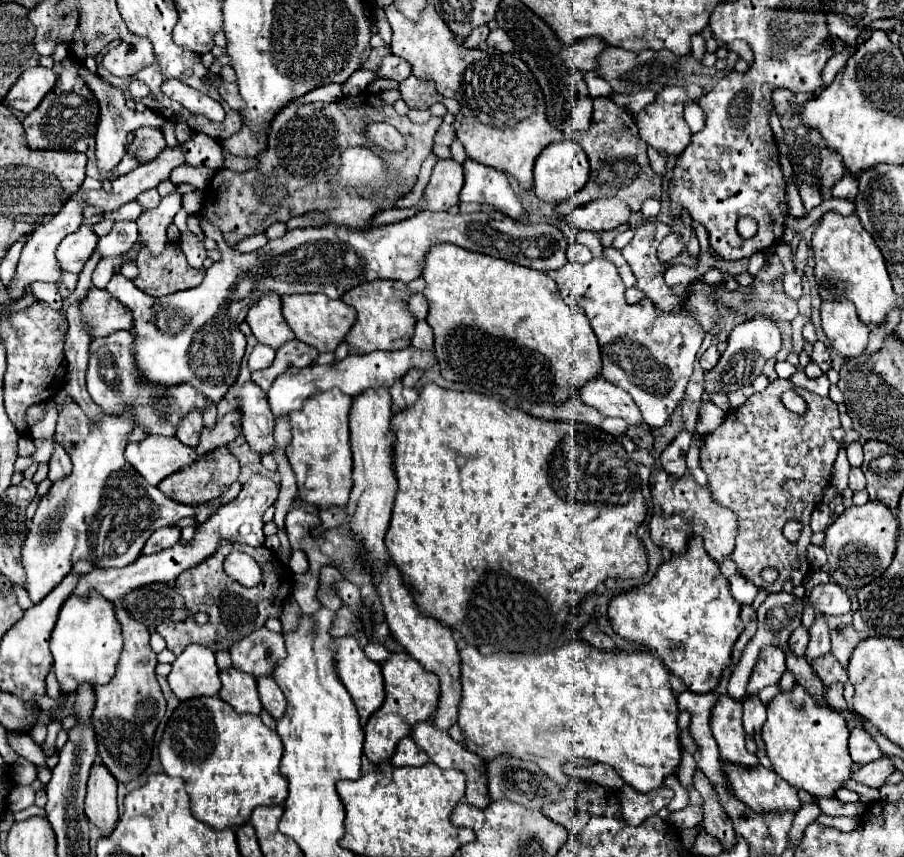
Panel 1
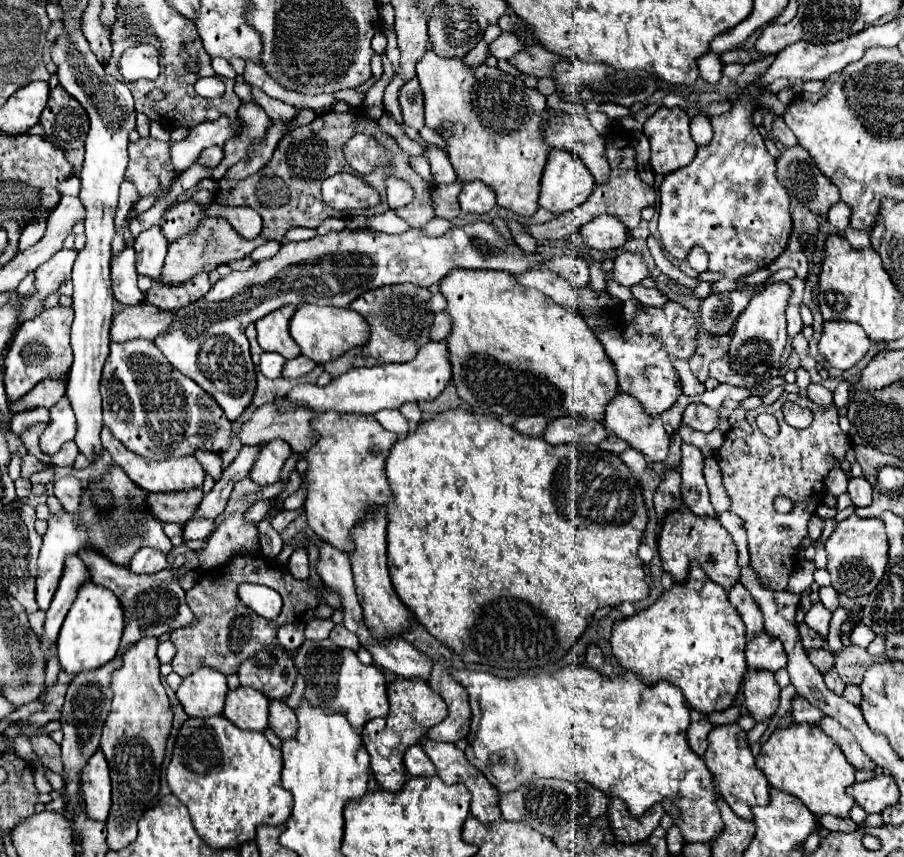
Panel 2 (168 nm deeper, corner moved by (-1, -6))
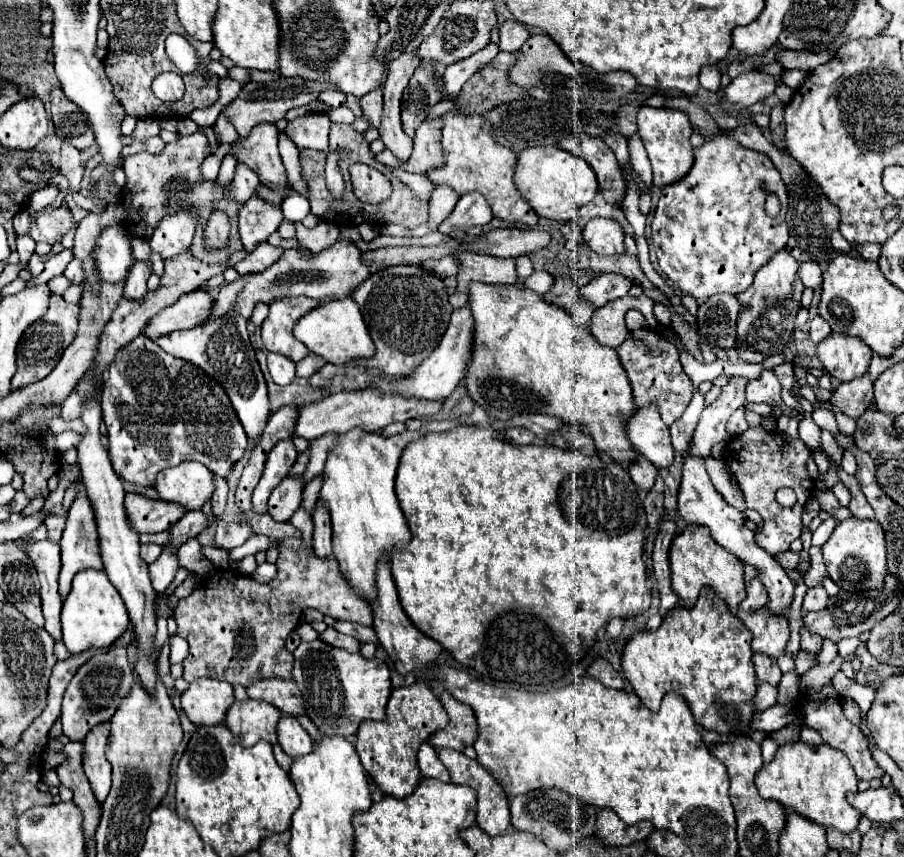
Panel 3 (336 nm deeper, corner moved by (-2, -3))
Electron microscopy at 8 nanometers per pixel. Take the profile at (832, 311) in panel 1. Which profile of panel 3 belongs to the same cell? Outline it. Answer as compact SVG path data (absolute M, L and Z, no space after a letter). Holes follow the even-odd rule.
M830 333L816 345L816 357L832 377L850 381L868 371L872 349L868 349L868 345L856 337Z

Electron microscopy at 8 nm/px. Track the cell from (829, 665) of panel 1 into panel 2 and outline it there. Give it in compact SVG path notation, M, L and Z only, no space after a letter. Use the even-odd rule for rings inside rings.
M825 648L809 650L807 654L809 654L809 660L813 662L813 666L815 666L819 672L827 672L827 670L829 670L829 668L833 668L833 664L835 664L835 660L833 660L831 652L829 652L829 650L825 650Z

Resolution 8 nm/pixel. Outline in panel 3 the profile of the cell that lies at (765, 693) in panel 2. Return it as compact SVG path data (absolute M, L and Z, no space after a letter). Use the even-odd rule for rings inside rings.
M754 655L752 661L756 667L756 681L758 683L770 683L770 685L778 687L782 673L776 665L776 659L764 659L764 655Z

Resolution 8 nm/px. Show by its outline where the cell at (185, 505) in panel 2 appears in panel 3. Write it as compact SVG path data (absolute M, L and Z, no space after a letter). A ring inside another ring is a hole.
M126 493L126 511L128 519L132 519L132 527L136 527L136 533L166 531L186 513L180 503L148 499L138 493Z

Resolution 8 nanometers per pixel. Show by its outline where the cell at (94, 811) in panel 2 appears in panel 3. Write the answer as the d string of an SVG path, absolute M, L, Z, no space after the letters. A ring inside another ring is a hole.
M104 723L100 727L94 727L88 733L88 739L84 741L84 773L90 781L92 793L96 801L102 805L108 791L110 791L110 763L104 755L106 741L108 741L108 725Z

